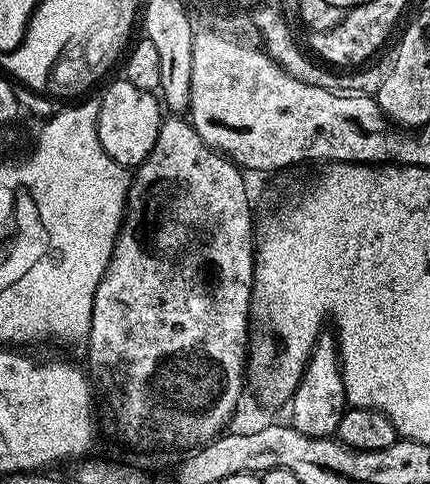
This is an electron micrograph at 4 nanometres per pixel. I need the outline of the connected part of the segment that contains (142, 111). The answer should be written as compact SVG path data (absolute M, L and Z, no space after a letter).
M118 80L99 94L99 101L101 107L97 117L97 131L99 144L103 144L103 152L107 152L109 161L117 162L120 166L140 166L143 160L147 160L147 152L155 148L155 136L159 136L163 106L158 95L152 90L135 88L135 84Z

